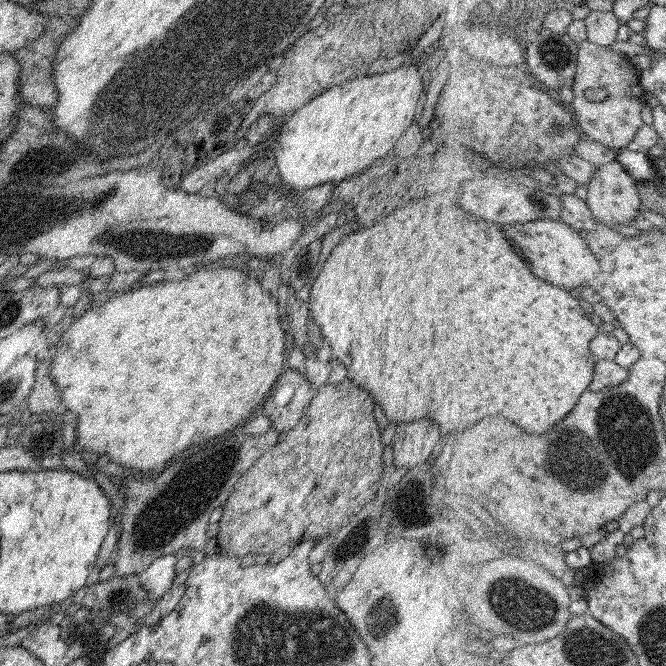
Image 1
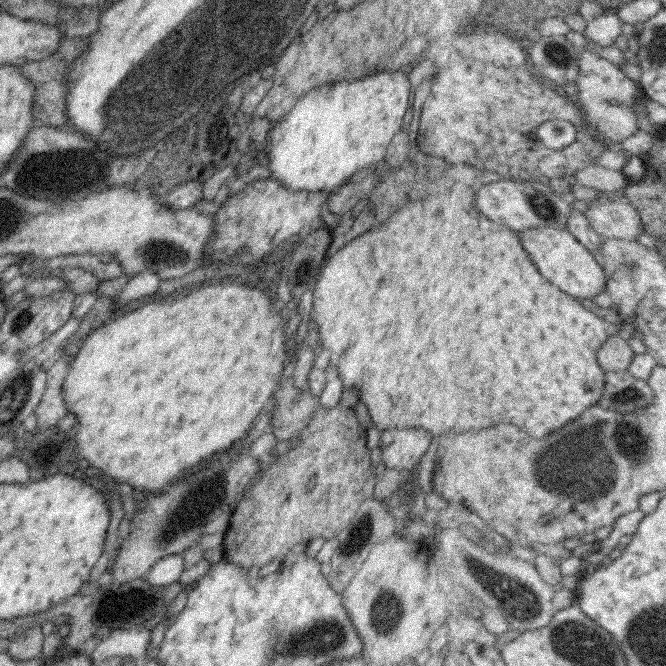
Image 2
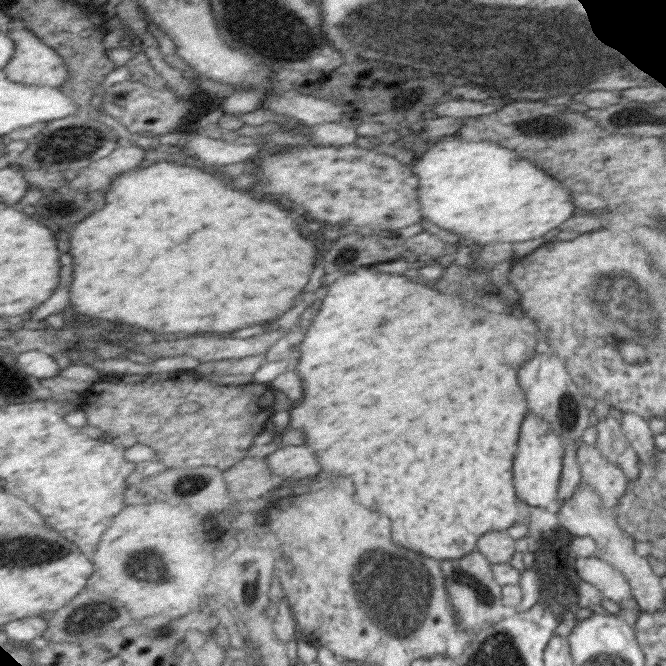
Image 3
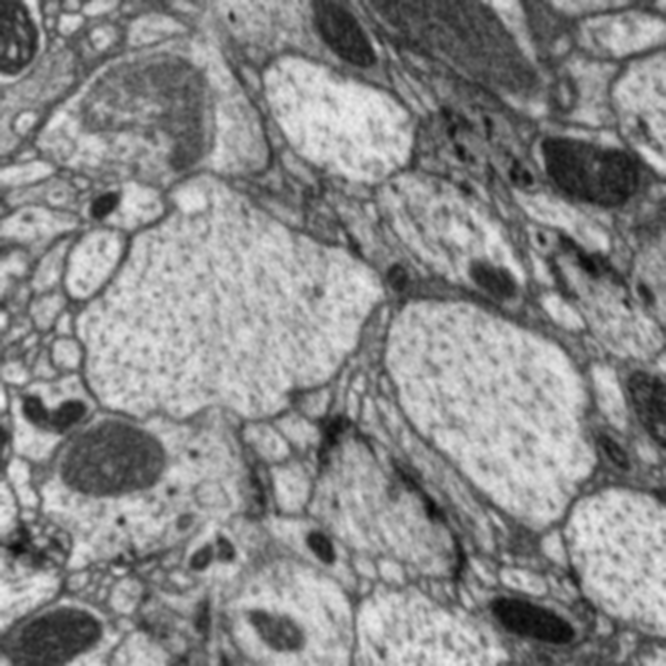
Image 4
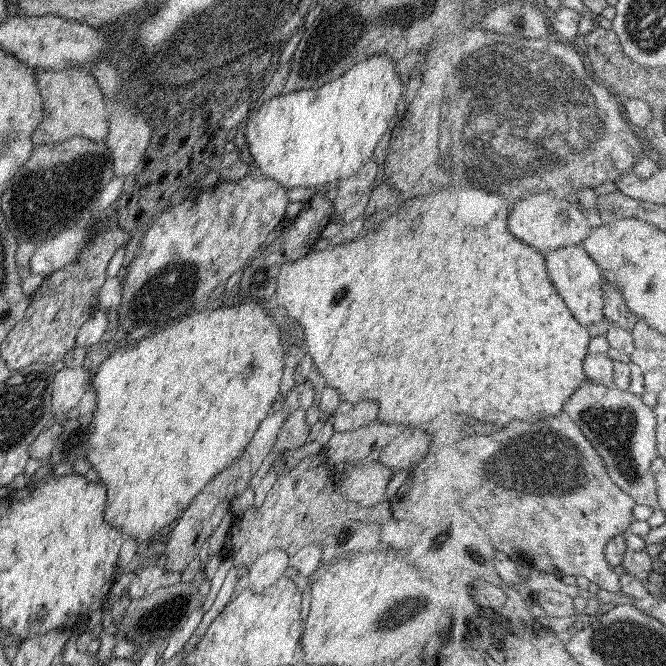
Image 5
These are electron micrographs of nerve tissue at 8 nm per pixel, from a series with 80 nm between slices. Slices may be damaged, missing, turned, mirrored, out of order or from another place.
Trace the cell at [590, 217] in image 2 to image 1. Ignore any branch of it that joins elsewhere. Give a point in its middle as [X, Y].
[613, 200]

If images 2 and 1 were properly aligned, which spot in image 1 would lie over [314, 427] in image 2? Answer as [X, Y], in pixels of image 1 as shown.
[319, 425]

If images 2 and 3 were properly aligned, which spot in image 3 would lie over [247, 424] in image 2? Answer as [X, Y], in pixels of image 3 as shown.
[200, 324]

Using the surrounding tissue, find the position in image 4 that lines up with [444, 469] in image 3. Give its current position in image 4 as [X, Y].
[158, 334]

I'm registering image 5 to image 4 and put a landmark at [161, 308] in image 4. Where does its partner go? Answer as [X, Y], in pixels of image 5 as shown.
[505, 322]

